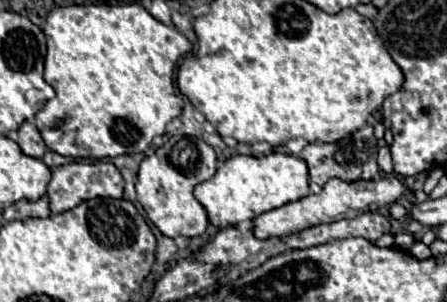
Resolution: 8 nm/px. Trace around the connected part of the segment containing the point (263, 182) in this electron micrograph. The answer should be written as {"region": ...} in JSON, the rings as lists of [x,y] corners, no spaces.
{"region":[[[272,152],[268,156],[232,156],[216,170],[210,180],[194,188],[196,200],[206,208],[208,220],[218,228],[252,220],[262,212],[280,208],[288,202],[296,202],[308,194],[310,190],[306,162],[284,152]]]}

